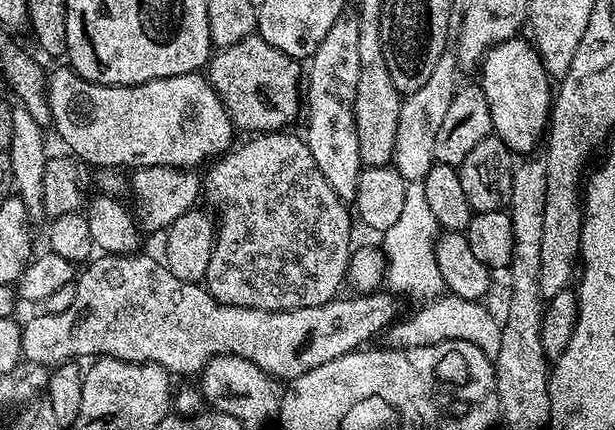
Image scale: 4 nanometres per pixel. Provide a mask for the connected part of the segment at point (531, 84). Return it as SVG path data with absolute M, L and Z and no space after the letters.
M524 37L509 38L486 52L480 63L479 85L487 96L487 108L491 108L493 134L507 144L517 156L534 153L537 141L542 141L551 117L551 77L537 51Z

